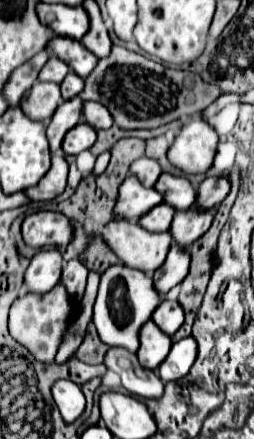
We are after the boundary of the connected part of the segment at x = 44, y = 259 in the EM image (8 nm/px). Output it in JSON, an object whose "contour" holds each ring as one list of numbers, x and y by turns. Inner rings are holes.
{"contour":[[43,250,31,258,25,270,25,286,33,294,47,294,61,280,63,260,59,250]]}

